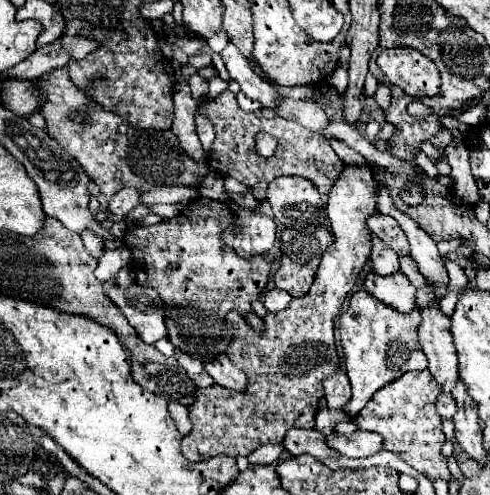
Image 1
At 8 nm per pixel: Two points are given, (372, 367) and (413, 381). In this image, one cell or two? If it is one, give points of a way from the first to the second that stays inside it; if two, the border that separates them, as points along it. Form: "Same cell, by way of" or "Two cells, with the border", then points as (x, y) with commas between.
Two cells, with the border (365, 407), (371, 401), (375, 392), (380, 387), (386, 386), (386, 383), (393, 382), (393, 380), (407, 372), (421, 371), (428, 368)

